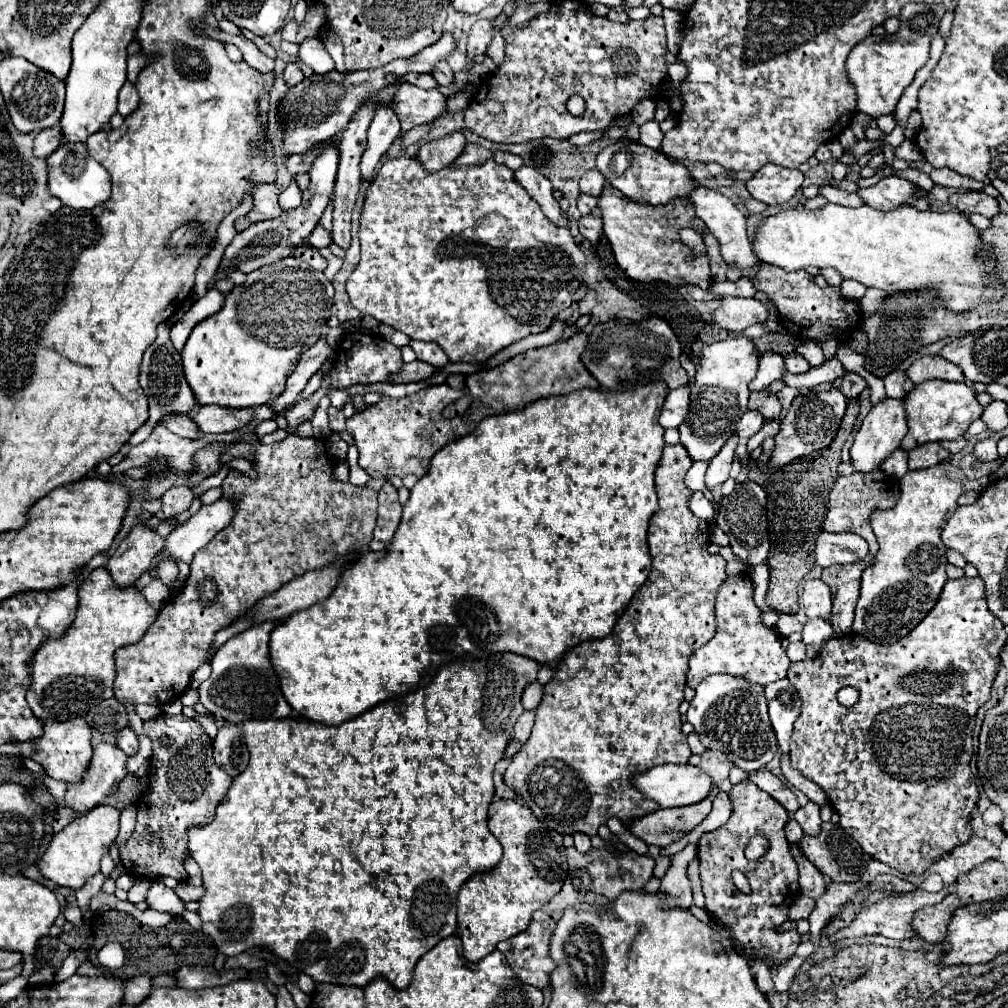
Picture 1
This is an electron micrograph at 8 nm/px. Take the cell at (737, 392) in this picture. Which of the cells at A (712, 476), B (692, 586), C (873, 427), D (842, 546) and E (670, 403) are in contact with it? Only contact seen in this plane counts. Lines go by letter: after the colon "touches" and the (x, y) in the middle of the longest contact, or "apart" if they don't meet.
A: touches (721, 447)
B: touches (686, 451)
C: apart
D: apart
E: touches (688, 408)

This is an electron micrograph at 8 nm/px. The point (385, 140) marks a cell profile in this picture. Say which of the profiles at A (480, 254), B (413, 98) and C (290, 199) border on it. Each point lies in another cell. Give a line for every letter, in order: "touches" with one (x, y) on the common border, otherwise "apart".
A: touches (378, 166)
B: touches (398, 119)
C: apart

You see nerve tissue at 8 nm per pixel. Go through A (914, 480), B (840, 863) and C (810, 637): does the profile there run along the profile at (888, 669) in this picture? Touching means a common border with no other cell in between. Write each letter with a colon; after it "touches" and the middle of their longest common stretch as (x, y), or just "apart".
A: touches (909, 631)
B: touches (853, 838)
C: touches (826, 641)

